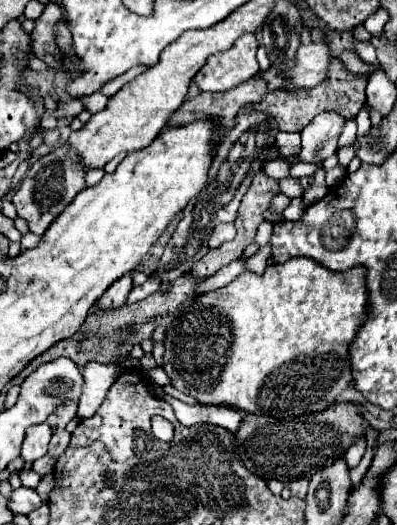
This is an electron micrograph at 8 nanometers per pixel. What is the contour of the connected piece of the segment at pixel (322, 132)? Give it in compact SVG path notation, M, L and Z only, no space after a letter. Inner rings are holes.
M321 113L301 131L303 149L299 153L301 161L321 163L337 149L337 137L345 125L345 119L337 113Z

